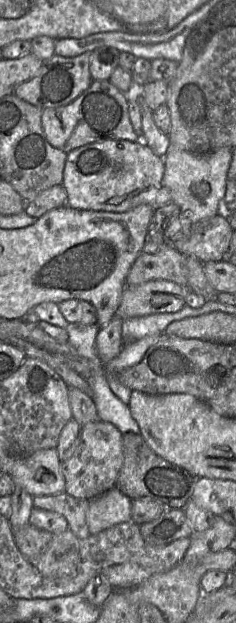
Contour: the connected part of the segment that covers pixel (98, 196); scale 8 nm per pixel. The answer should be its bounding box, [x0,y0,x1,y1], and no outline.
[62,139,172,212]

